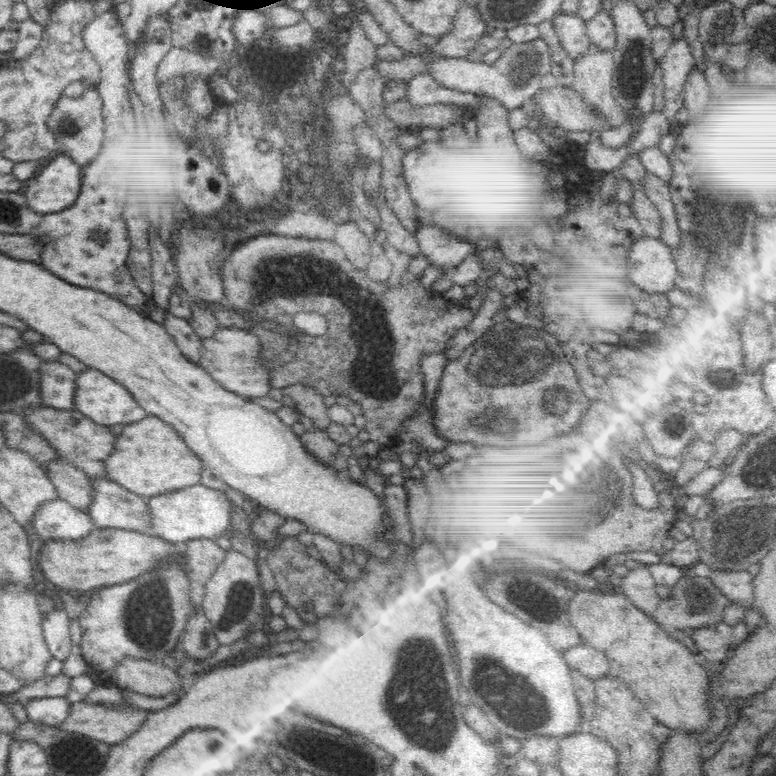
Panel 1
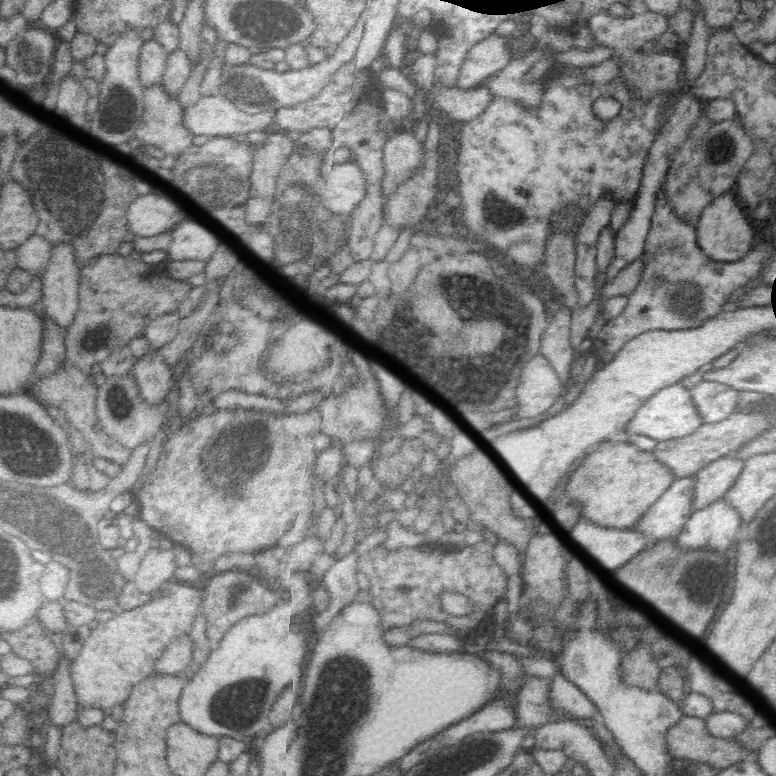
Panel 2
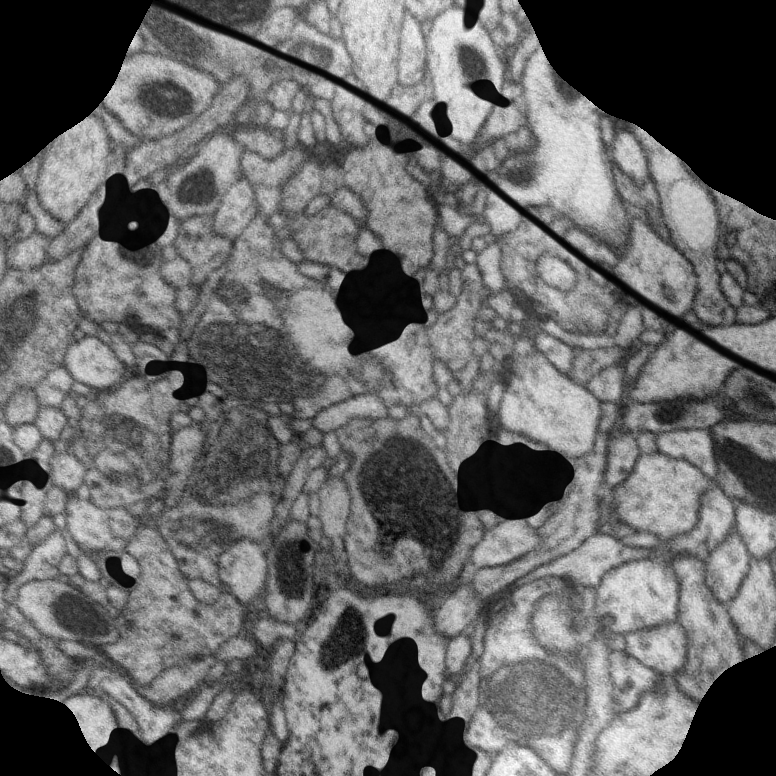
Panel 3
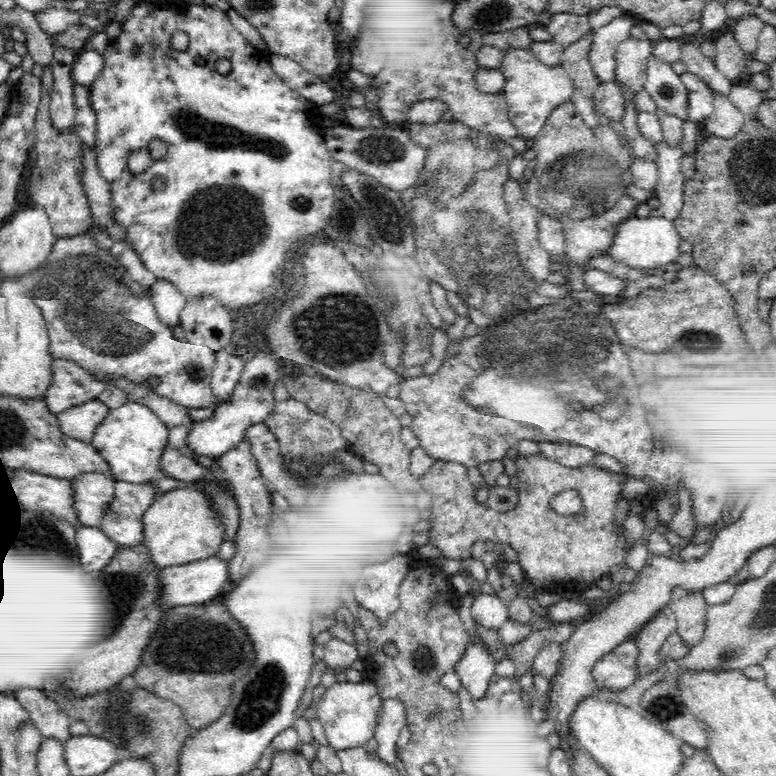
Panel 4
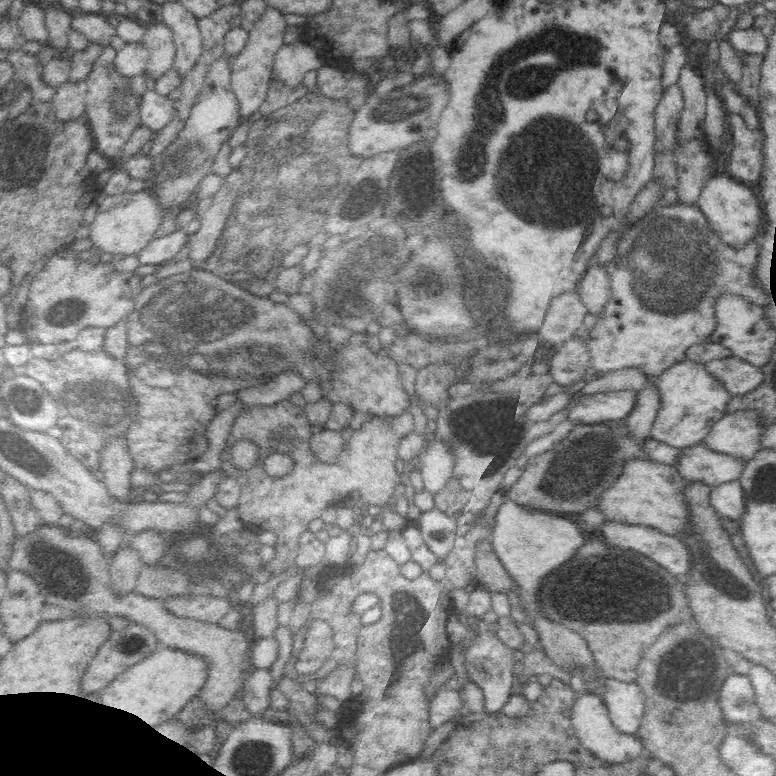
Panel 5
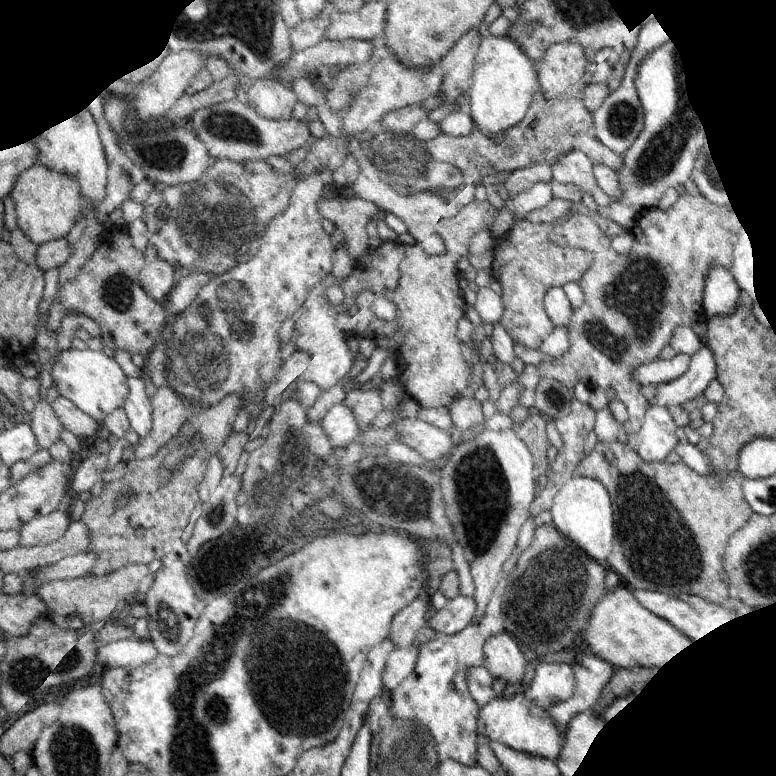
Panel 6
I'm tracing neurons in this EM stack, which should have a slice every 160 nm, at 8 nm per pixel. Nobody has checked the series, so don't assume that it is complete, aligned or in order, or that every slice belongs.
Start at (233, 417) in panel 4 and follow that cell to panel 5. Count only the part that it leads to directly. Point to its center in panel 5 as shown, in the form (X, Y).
(614, 406)

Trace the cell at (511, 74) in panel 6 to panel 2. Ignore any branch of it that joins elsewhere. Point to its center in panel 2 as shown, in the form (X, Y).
(232, 695)

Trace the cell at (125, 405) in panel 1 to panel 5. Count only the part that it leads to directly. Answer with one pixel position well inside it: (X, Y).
(693, 402)

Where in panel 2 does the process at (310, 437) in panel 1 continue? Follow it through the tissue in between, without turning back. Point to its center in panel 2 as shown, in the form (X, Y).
(485, 490)

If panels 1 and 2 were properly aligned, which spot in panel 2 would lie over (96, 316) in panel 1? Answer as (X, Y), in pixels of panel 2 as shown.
(658, 350)

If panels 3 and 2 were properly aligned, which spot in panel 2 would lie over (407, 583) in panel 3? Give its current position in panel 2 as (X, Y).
(509, 304)

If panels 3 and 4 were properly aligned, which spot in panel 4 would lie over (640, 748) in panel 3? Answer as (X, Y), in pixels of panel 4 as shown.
(27, 350)

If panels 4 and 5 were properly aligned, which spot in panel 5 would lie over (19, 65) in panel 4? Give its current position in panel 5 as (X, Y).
(727, 34)

